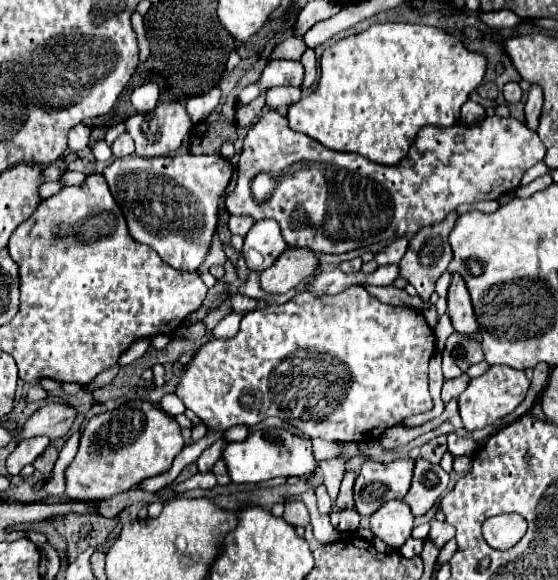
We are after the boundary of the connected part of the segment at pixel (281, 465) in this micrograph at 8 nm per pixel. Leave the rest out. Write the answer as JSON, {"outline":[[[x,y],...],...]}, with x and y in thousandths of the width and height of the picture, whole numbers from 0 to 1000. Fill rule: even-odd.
{"outline":[[[509,738],[455,741],[434,762],[409,762],[398,790],[405,793],[416,831],[423,831],[423,834],[434,834],[434,831],[462,834],[462,831],[477,831],[487,824],[513,824],[513,821],[552,824],[563,817],[563,810],[570,803],[563,779],[559,779],[556,755],[530,752]]]}

